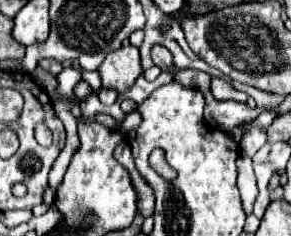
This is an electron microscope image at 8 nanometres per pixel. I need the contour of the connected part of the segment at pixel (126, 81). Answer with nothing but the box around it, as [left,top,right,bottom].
[98,46,142,94]

